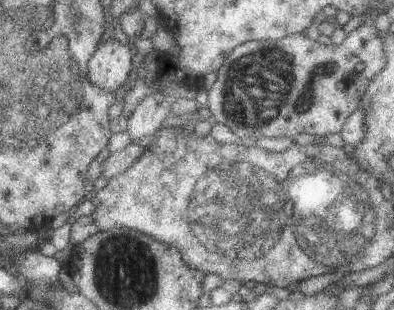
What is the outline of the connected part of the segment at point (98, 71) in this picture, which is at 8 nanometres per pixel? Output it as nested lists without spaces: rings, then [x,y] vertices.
[[[120,35],[100,43],[89,61],[92,84],[112,92],[120,90],[134,70],[132,56],[132,50],[126,46]]]

